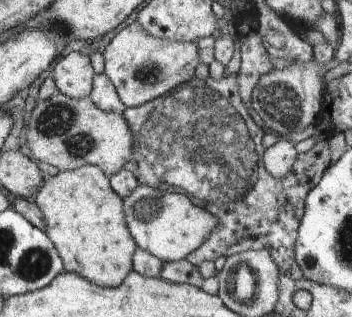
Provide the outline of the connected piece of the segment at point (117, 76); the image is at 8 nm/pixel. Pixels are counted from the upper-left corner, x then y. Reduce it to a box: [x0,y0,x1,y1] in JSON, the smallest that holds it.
[104,22,199,107]

